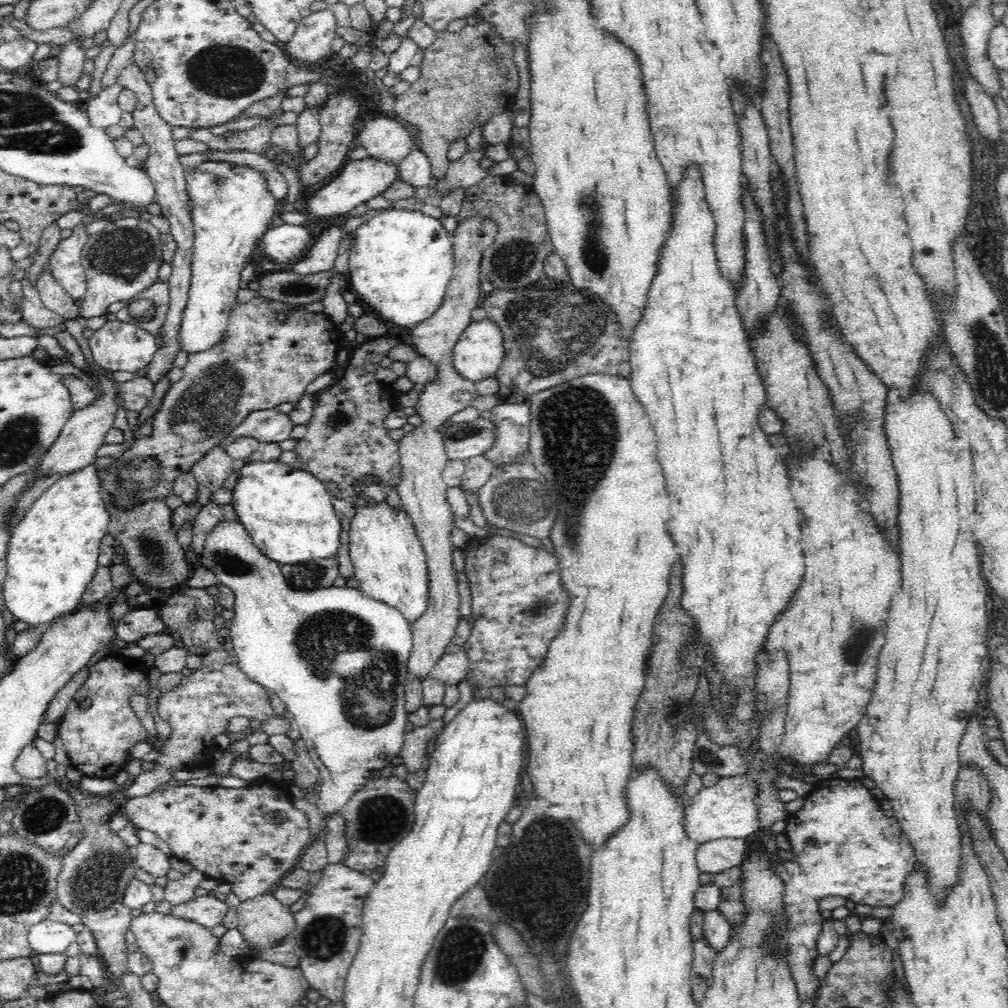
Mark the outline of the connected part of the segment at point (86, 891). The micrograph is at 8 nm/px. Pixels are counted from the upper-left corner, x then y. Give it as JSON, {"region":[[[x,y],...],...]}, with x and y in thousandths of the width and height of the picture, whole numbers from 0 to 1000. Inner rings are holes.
{"region":[[[67,778],[66,784],[78,804],[80,823],[83,824],[83,831],[71,841],[71,844],[67,844],[62,852],[61,862],[57,869],[56,894],[68,905],[77,908],[80,916],[89,921],[96,935],[96,946],[105,954],[107,970],[111,972],[113,980],[119,980],[119,970],[123,968],[123,964],[128,962],[125,925],[127,925],[132,909],[130,908],[130,903],[122,897],[122,892],[124,881],[135,865],[134,842],[125,839],[125,835],[117,827],[110,825],[111,808],[118,804],[110,790],[82,786],[76,779]]]}

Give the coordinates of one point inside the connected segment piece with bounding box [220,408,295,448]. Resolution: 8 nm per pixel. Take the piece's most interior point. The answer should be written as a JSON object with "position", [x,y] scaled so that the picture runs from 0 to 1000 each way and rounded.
{"position":[263,422]}

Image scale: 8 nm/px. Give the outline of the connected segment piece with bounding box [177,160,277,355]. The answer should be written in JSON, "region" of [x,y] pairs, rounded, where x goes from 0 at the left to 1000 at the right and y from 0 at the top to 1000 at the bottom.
{"region":[[[202,160],[184,173],[184,181],[188,197],[192,200],[191,227],[192,258],[189,266],[189,282],[188,296],[181,311],[177,340],[181,339],[181,347],[188,352],[197,352],[218,340],[226,323],[227,313],[234,304],[235,291],[238,288],[238,270],[247,261],[252,246],[258,242],[260,233],[269,225],[273,216],[274,197],[268,193],[264,186],[264,176],[260,170],[250,166],[237,165],[228,161]]]}

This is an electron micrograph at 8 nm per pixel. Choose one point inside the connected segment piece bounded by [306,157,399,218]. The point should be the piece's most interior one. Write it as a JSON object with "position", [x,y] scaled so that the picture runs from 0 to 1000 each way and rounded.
{"position":[356,179]}

